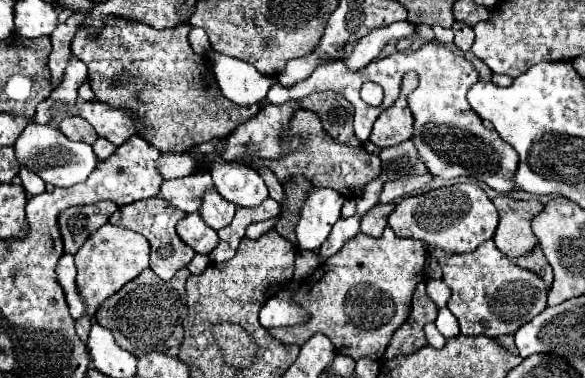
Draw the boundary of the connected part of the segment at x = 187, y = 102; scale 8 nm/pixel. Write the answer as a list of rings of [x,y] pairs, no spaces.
[[[108,17],[98,37],[92,37],[86,29],[80,29],[72,43],[74,57],[88,65],[88,73],[92,79],[90,87],[94,95],[100,101],[110,103],[112,107],[124,107],[126,111],[130,111],[132,117],[142,121],[146,129],[140,129],[140,137],[144,137],[150,145],[154,145],[162,153],[176,149],[188,151],[204,141],[212,141],[216,137],[228,137],[236,129],[236,125],[242,125],[244,121],[254,117],[262,107],[262,105],[240,107],[228,101],[226,97],[222,97],[210,61],[192,51],[188,43],[188,33],[190,33],[188,23],[158,31],[148,25],[140,25],[120,17]]]

